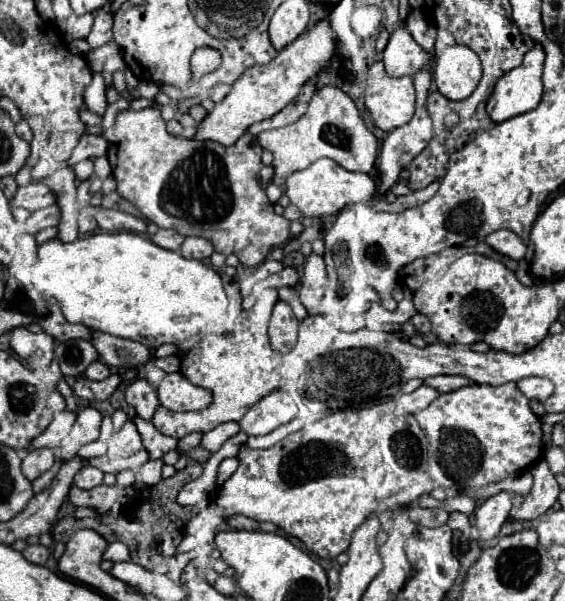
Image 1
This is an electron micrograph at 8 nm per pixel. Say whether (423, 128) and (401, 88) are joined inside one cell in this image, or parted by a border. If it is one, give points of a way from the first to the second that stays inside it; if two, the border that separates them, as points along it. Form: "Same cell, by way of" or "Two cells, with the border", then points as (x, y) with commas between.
Two cells, with the border (384, 134), (397, 127), (402, 127), (415, 114), (416, 89), (413, 85), (412, 76)

